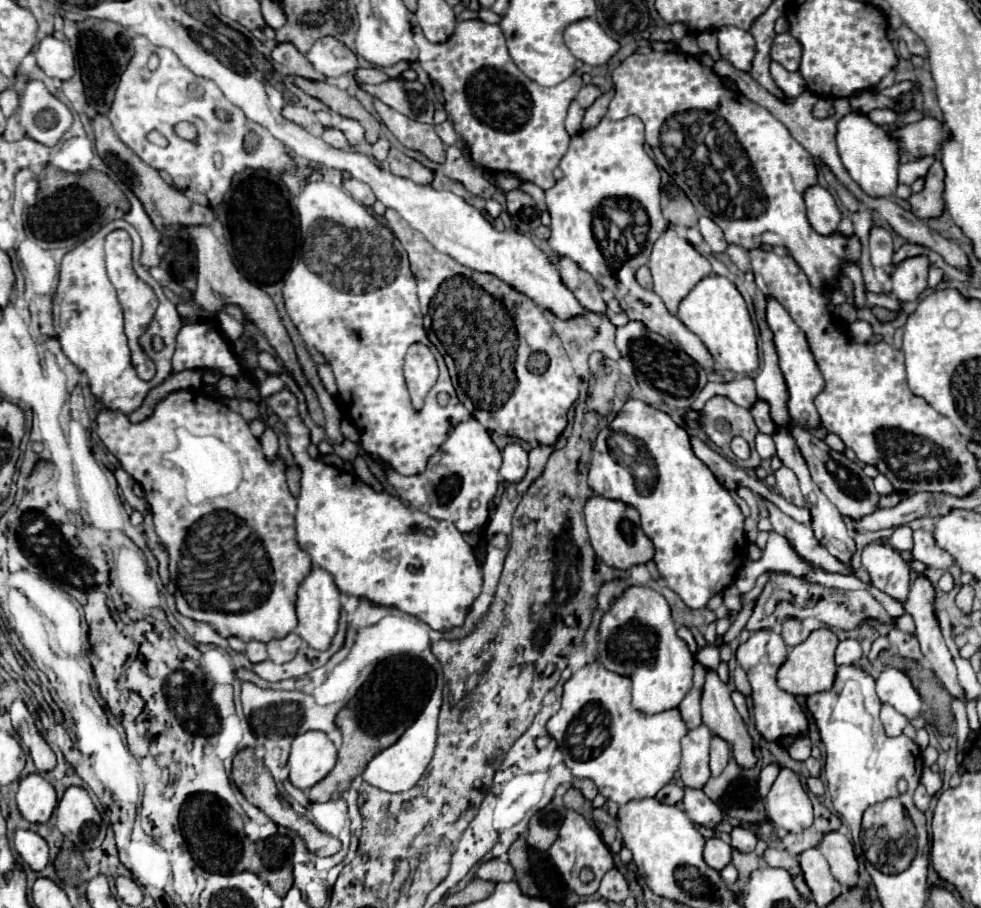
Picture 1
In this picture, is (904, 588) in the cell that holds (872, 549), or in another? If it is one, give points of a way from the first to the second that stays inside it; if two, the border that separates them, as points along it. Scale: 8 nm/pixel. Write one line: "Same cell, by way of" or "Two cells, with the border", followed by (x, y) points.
Same cell, by way of (904, 578)

